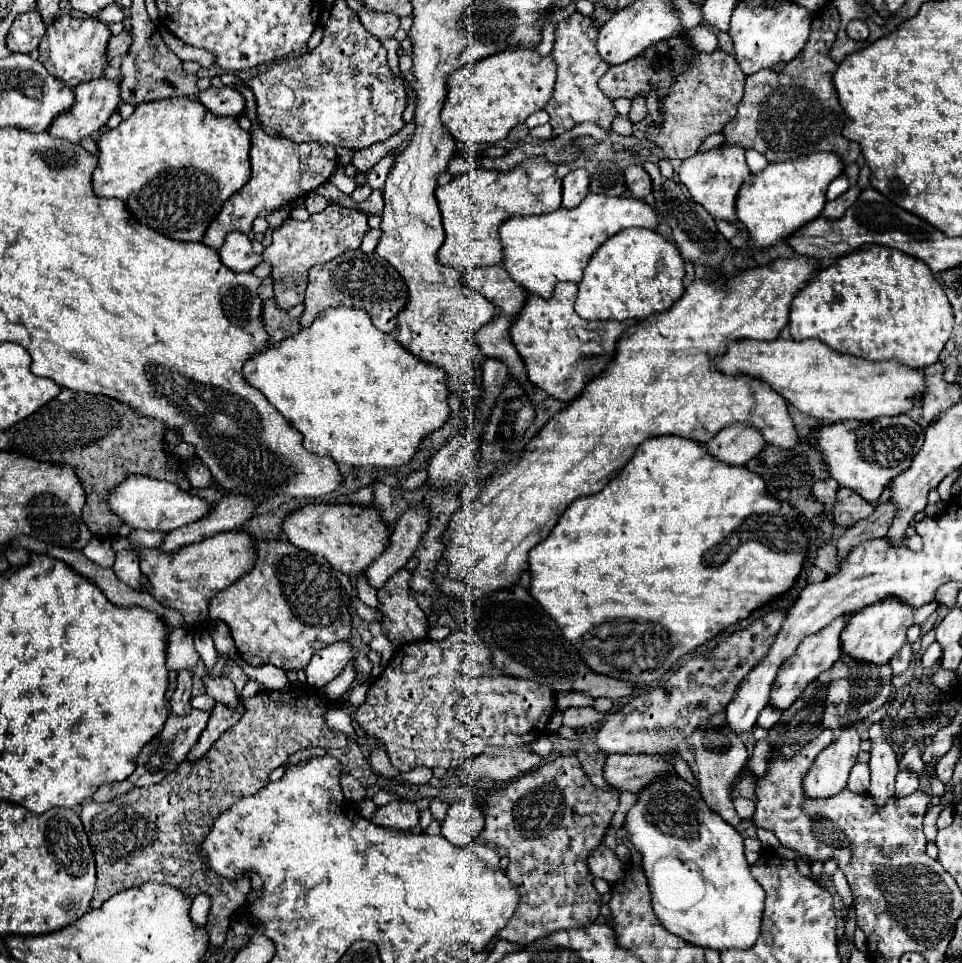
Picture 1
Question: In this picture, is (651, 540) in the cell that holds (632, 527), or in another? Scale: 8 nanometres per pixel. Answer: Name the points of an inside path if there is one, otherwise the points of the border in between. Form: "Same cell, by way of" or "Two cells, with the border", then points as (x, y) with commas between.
Same cell, by way of (650, 542)

